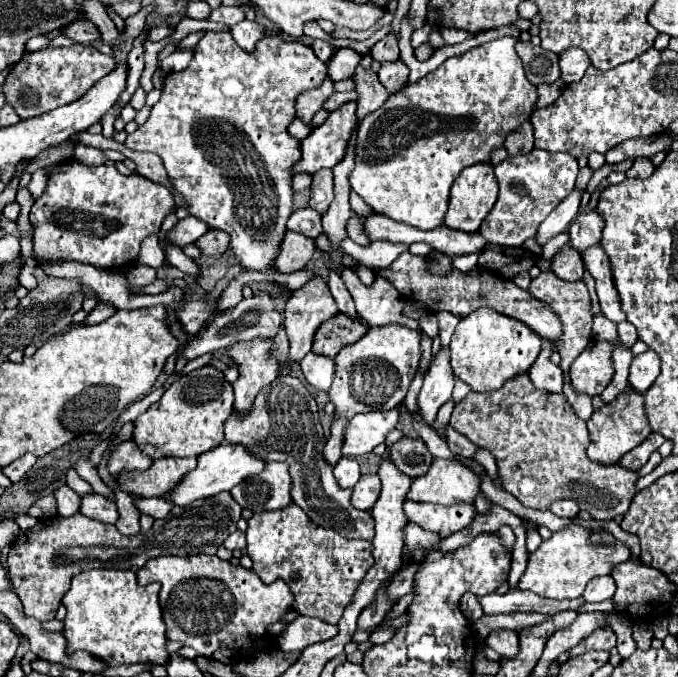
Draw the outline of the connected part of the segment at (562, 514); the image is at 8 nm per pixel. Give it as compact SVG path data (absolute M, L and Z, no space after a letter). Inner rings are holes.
M557 500L549 510L559 518L575 518L579 514L579 506L573 500Z

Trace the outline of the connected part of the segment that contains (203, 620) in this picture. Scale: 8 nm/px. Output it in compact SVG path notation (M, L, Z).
M195 554L195 556L159 556L145 562L145 566L137 572L139 584L159 582L159 602L163 610L163 622L167 626L167 640L183 642L183 646L195 648L199 656L213 656L217 650L231 650L237 654L269 654L277 650L275 638L267 632L267 628L275 622L281 622L285 614L293 610L295 594L289 590L283 578L273 584L265 584L253 570L243 566L233 566L219 556Z

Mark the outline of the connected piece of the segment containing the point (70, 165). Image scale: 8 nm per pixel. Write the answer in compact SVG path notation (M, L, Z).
M69 160L51 172L45 192L31 208L33 258L49 264L75 260L103 270L125 270L135 264L141 242L157 234L171 212L173 194L163 184L139 172L123 176L115 166L83 166Z

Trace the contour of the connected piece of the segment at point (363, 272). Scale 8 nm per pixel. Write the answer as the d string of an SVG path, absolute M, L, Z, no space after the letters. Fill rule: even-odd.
M355 260L355 266L353 266L353 272L359 276L359 280L366 286L370 286L374 281L375 276L373 271L369 268L365 268L363 264L359 264L357 260Z

